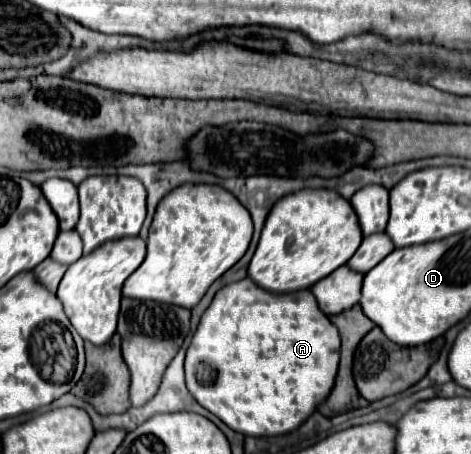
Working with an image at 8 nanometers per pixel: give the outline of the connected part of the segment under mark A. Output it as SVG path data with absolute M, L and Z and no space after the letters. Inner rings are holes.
M244 278L240 282L232 282L232 284L228 284L228 286L224 286L222 290L216 292L212 304L202 314L198 330L192 336L192 342L190 342L188 352L186 352L184 372L186 372L188 392L194 396L194 400L200 406L204 406L208 412L218 416L228 428L232 428L234 432L246 434L246 436L278 436L278 434L288 434L288 432L296 430L316 410L316 406L330 394L332 384L334 384L334 376L336 376L336 370L338 370L338 360L340 360L338 330L326 318L326 314L318 308L316 298L312 296L310 290L298 290L298 292L290 292L290 294L270 294L270 292L258 288L250 278Z

